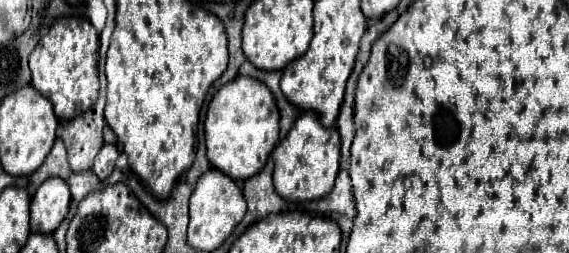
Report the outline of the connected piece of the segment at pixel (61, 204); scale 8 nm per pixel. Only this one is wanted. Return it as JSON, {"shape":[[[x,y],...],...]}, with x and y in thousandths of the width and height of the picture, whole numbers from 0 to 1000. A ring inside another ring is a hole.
{"shape":[[[88,704],[74,727],[53,814],[53,893],[56,917],[91,925],[120,846],[123,751],[109,704]]]}

